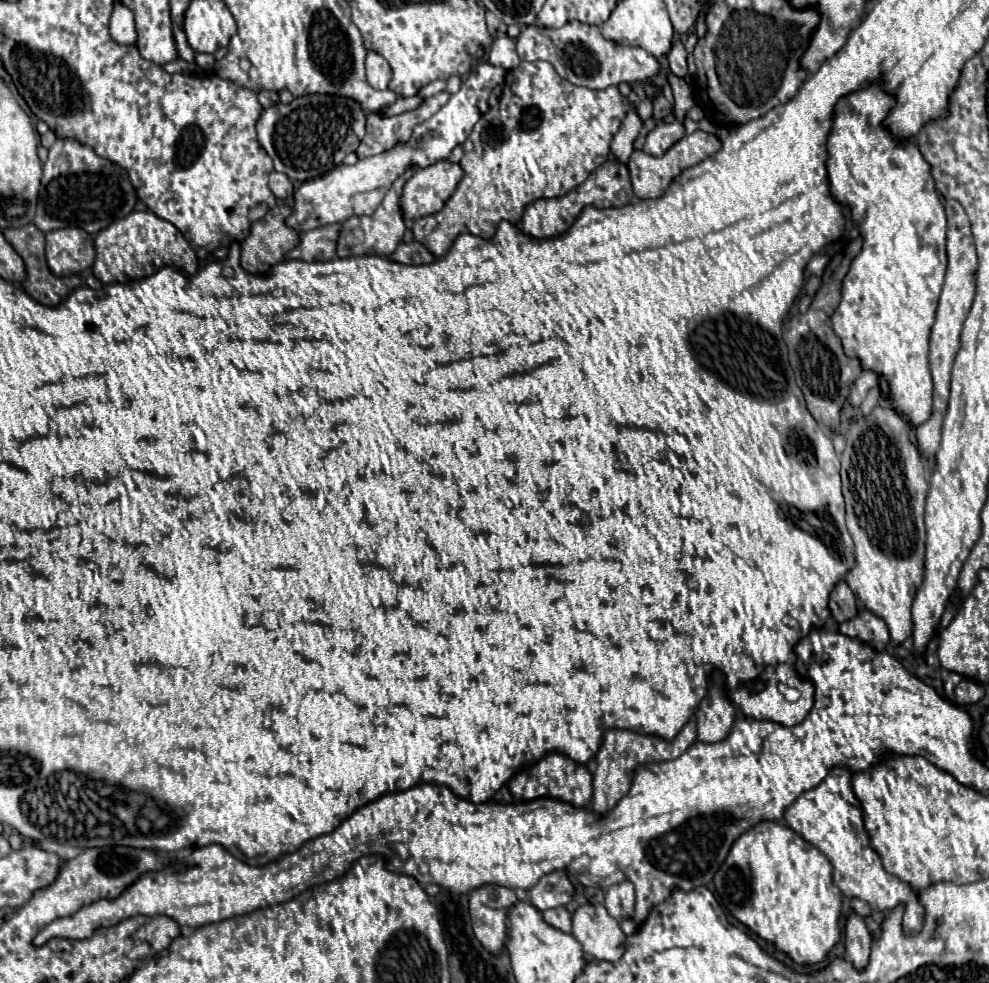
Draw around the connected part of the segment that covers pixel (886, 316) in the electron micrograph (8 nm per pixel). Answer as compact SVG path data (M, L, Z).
M877 84L853 92L836 104L833 130L827 142L827 174L831 194L837 202L851 206L851 216L859 223L863 234L863 250L851 262L849 274L843 280L841 304L833 314L835 334L841 338L845 354L861 360L863 368L873 370L889 378L891 398L881 396L879 404L893 408L911 418L911 440L915 442L913 426L925 422L931 414L933 382L929 374L929 334L935 322L935 310L941 294L941 286L947 274L947 214L945 202L929 174L929 164L921 158L921 152L913 142L895 140L883 126L885 114L893 108L893 98L885 94Z

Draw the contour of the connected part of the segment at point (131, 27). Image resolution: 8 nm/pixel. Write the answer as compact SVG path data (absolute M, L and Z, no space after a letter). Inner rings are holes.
M115 2L115 8L113 8L111 20L109 20L109 32L117 44L135 44L137 42L133 12L127 6L123 6L121 2Z

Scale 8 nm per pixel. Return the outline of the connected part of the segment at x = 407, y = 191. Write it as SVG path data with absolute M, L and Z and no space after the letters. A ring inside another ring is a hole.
M449 160L427 166L425 170L415 170L415 174L405 182L399 198L403 218L417 220L441 210L459 180L461 166L451 164Z

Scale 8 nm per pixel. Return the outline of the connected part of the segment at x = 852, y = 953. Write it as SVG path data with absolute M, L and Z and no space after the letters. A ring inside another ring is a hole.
M851 912L845 922L847 958L855 966L865 966L865 962L869 960L869 946L871 946L871 934L863 922L863 916Z

